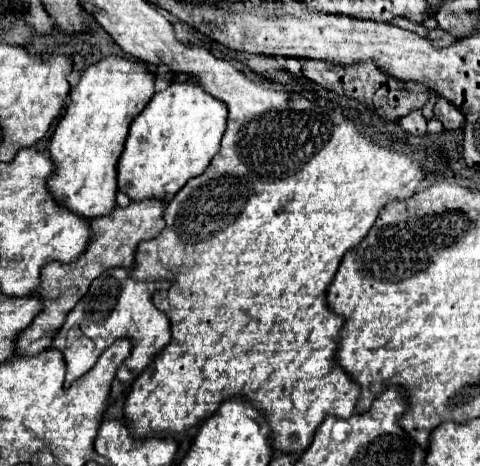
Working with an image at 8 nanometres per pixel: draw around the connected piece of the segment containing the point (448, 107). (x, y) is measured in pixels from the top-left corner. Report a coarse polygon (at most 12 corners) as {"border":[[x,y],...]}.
{"border":[[438,96],[434,116],[446,130],[464,124],[464,112]]}

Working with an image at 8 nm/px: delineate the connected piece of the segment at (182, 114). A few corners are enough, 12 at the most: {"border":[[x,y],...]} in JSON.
{"border":[[172,82],[118,160],[132,200],[176,194],[218,154],[226,104]]}

